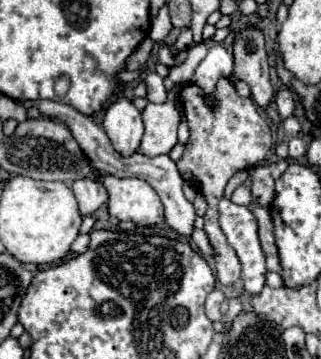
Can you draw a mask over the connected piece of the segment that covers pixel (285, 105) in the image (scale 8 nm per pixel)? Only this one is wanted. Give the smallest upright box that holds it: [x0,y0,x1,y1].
[274,89,294,119]

